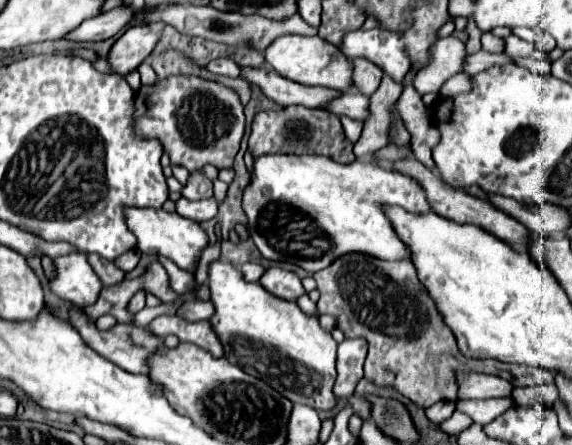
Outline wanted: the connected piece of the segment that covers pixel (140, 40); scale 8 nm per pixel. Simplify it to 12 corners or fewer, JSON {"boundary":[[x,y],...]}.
{"boundary":[[129,28],[107,62],[125,76],[153,52],[163,32]]}

